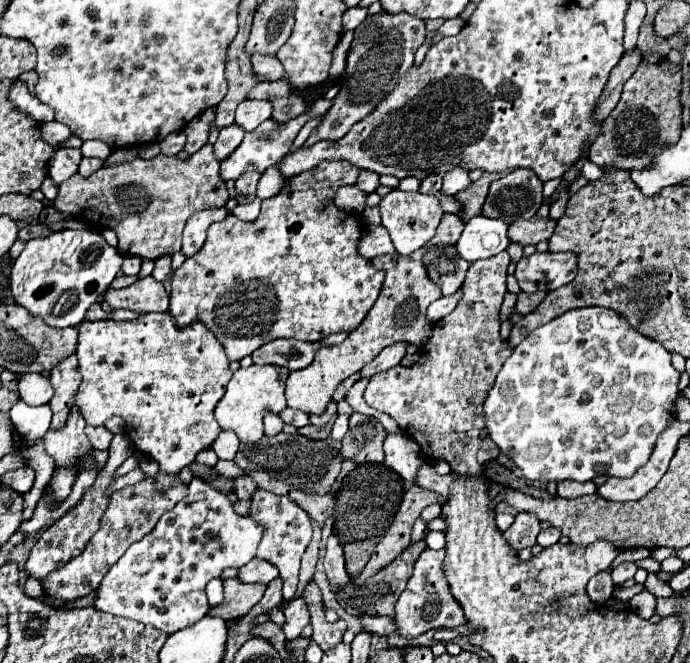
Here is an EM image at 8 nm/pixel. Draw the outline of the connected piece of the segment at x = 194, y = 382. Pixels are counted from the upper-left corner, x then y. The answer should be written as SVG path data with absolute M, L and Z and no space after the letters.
M165 311L165 313L147 313L147 315L141 315L141 317L135 319L135 321L113 321L113 319L93 321L93 323L83 321L83 323L79 325L77 357L79 357L79 373L81 373L83 381L81 381L81 387L79 387L77 395L75 395L75 405L79 407L79 411L81 411L81 415L85 417L85 421L87 421L89 425L103 425L103 423L105 423L109 417L113 417L113 415L123 417L123 419L125 419L125 431L127 431L127 435L133 439L135 447L137 447L139 451L143 451L145 455L149 455L151 459L155 459L155 461L159 463L159 467L161 467L163 473L171 473L171 475L179 473L183 467L187 467L187 465L191 465L191 463L195 461L195 455L197 455L199 451L209 449L209 447L213 445L213 441L217 439L221 427L219 427L219 423L217 423L215 417L213 417L213 409L215 409L215 405L221 401L221 397L223 397L223 393L225 393L225 389L227 389L227 383L229 383L231 377L233 377L233 371L229 369L229 361L227 361L227 355L225 355L223 345L217 341L217 337L215 337L203 323L193 321L193 323L187 325L187 327L179 327L169 311Z

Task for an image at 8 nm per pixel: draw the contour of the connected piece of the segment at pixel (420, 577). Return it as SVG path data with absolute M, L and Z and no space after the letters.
M425 549L421 553L421 557L415 563L415 571L407 583L407 589L401 593L399 601L395 603L395 621L399 625L399 633L403 637L417 637L429 629L439 629L439 627L459 627L465 625L465 615L463 609L459 607L459 603L453 599L449 585L445 581L445 573L443 573L443 557L445 557L445 549L433 551L433 549Z

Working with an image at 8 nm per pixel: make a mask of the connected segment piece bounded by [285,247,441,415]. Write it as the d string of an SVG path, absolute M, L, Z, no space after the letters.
M421 247L411 255L399 255L397 261L391 255L379 255L373 259L373 265L387 273L379 299L375 301L363 323L341 345L321 347L309 367L289 373L285 391L289 407L301 409L307 415L321 415L325 413L337 385L353 373L359 373L359 369L373 361L373 357L377 357L387 345L393 345L395 341L405 341L421 347L429 341L431 321L427 319L427 307L441 297L441 289L427 277L423 265L425 251L427 247Z

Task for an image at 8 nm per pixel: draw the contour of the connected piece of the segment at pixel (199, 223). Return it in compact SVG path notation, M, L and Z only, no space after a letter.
M219 207L219 209L205 209L201 213L195 213L187 225L185 225L185 231L183 231L183 255L185 257L191 257L195 255L203 243L205 243L205 233L207 233L207 227L215 221L223 221L227 217L227 209L225 207Z

